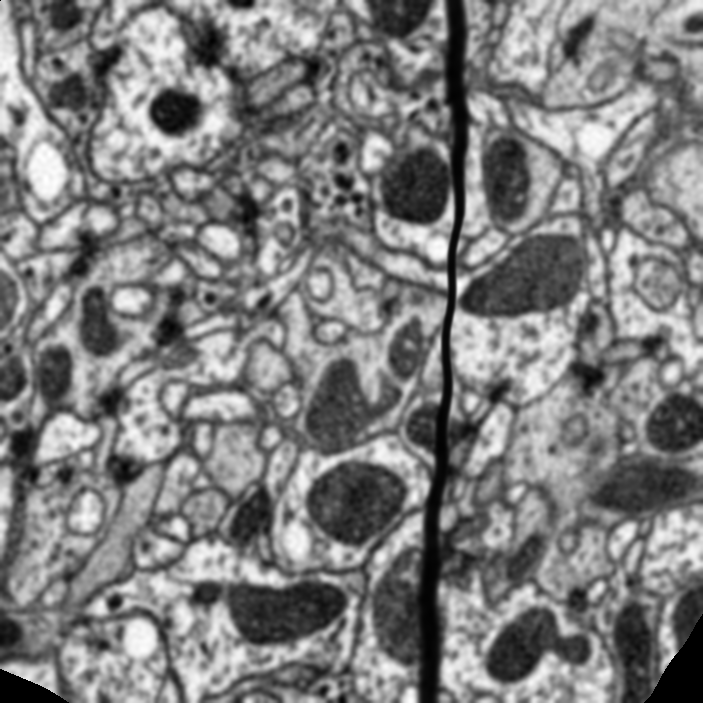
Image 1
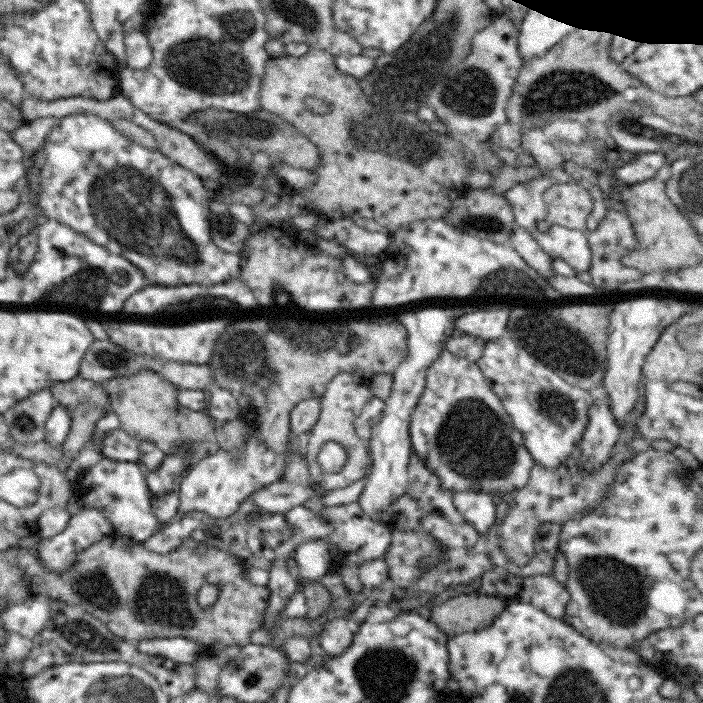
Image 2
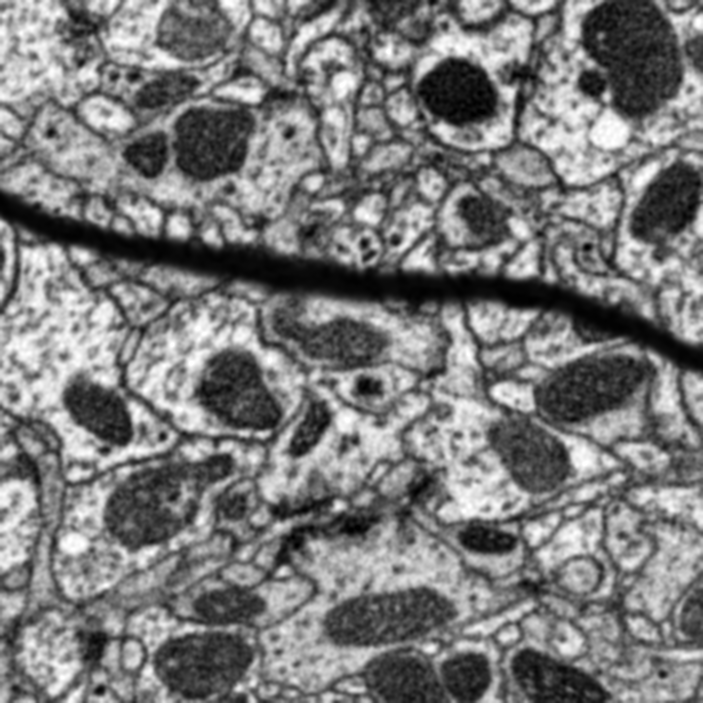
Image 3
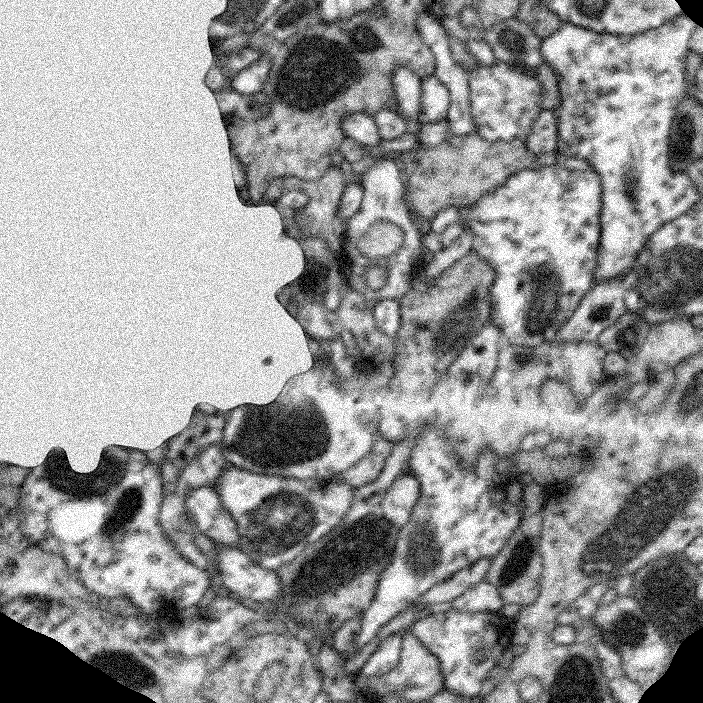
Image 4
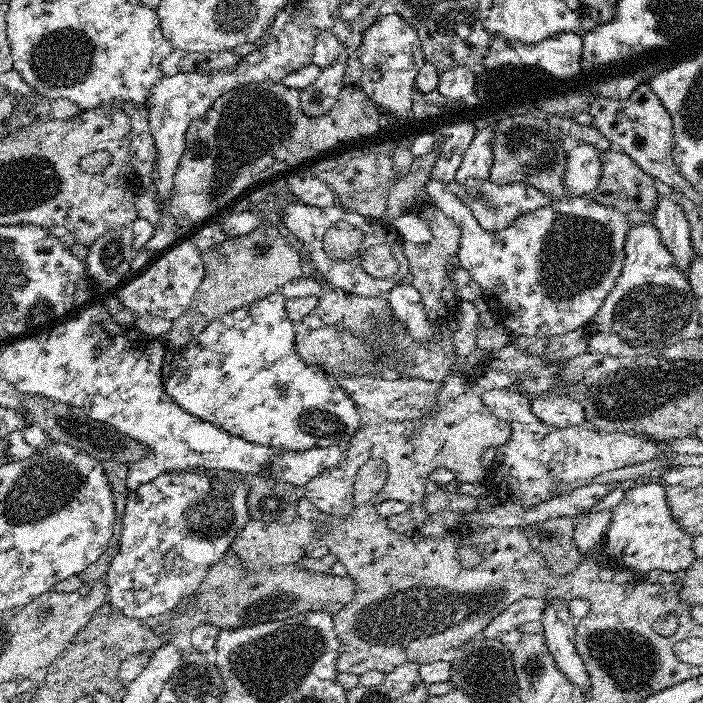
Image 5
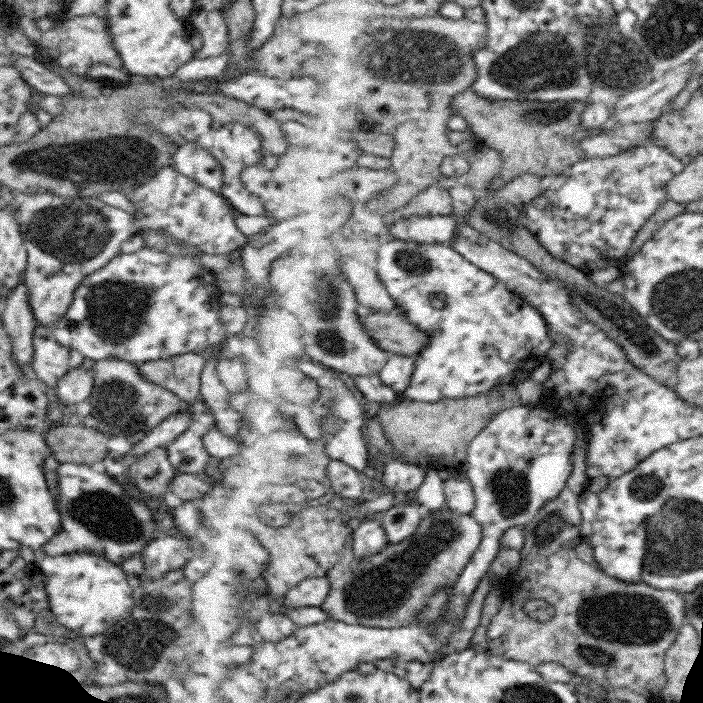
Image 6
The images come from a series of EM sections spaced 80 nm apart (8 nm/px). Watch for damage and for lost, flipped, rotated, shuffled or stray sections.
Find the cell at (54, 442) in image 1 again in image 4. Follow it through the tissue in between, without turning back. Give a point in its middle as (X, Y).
(406, 84)

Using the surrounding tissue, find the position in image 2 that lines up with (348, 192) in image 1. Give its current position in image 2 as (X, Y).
(425, 490)

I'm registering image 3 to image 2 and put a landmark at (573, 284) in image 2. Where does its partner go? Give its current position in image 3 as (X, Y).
(594, 494)

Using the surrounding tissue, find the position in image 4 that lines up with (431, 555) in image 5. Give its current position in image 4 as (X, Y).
(601, 483)

